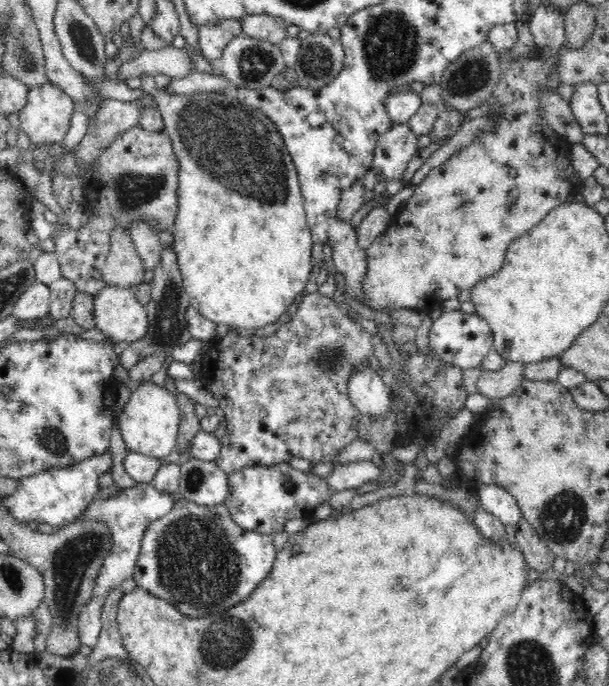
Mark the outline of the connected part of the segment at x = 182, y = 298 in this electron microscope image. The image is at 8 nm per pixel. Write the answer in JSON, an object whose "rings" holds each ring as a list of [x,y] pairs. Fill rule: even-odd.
{"rings":[[[166,244],[161,250],[161,261],[155,266],[154,278],[151,282],[151,302],[145,305],[148,317],[148,330],[142,340],[130,342],[123,347],[120,364],[130,370],[142,357],[162,353],[168,354],[173,348],[186,344],[192,338],[187,329],[186,310],[191,305],[189,294],[183,285],[183,276],[177,263],[176,251],[173,244]],[[134,352],[141,352],[136,354]]]}

